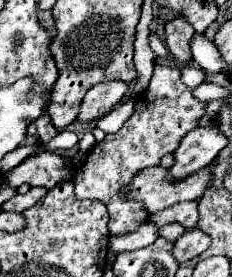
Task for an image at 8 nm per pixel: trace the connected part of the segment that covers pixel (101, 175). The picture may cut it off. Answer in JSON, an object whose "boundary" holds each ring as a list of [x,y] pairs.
{"boundary":[[[155,65],[153,69],[153,77],[149,81],[149,87],[147,91],[137,99],[137,111],[135,115],[113,135],[105,135],[103,141],[99,141],[87,155],[85,163],[81,163],[75,171],[75,195],[77,199],[97,199],[101,203],[107,205],[109,209],[109,233],[113,237],[117,235],[127,235],[127,233],[133,233],[147,217],[149,213],[145,211],[145,207],[141,203],[135,203],[135,201],[125,201],[123,197],[123,187],[129,183],[129,179],[141,171],[143,167],[151,167],[151,165],[159,165],[159,159],[167,153],[173,153],[181,141],[181,137],[195,129],[199,125],[199,119],[205,115],[205,103],[199,103],[193,95],[191,95],[191,89],[183,85],[181,77],[179,77],[179,71],[177,69],[171,69],[171,67],[165,67],[165,65]]]}

